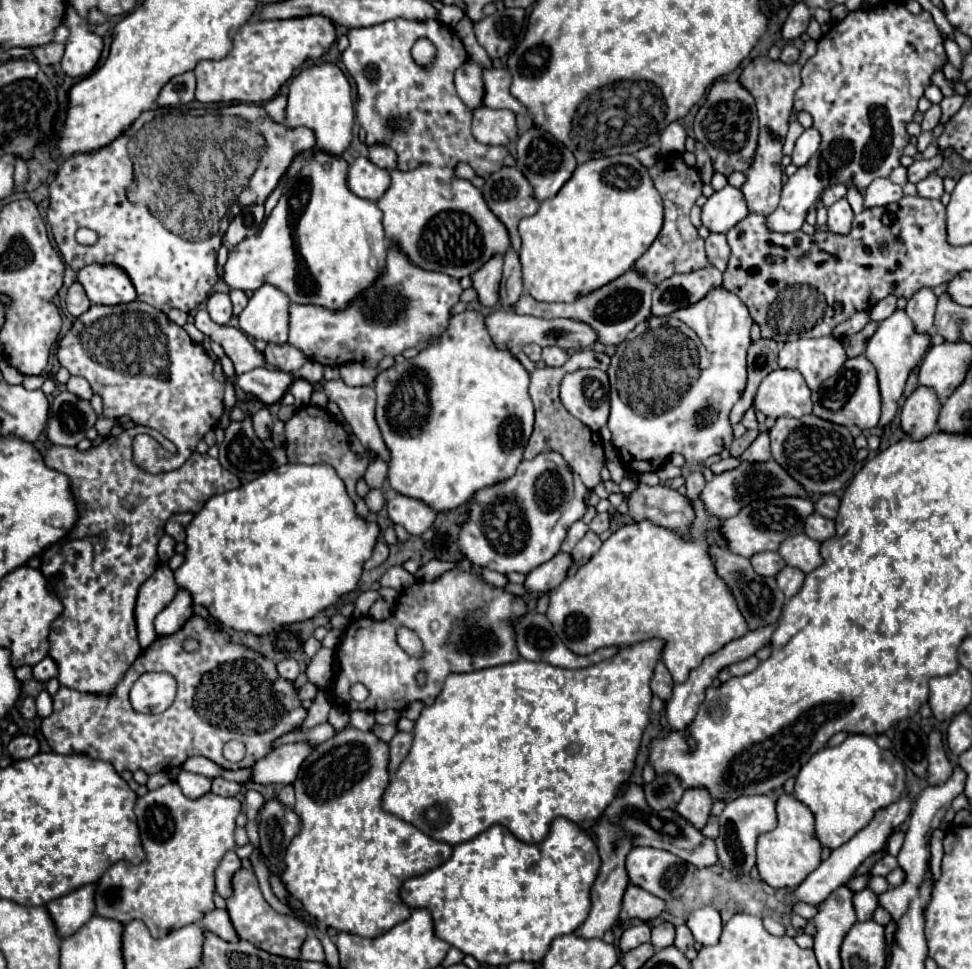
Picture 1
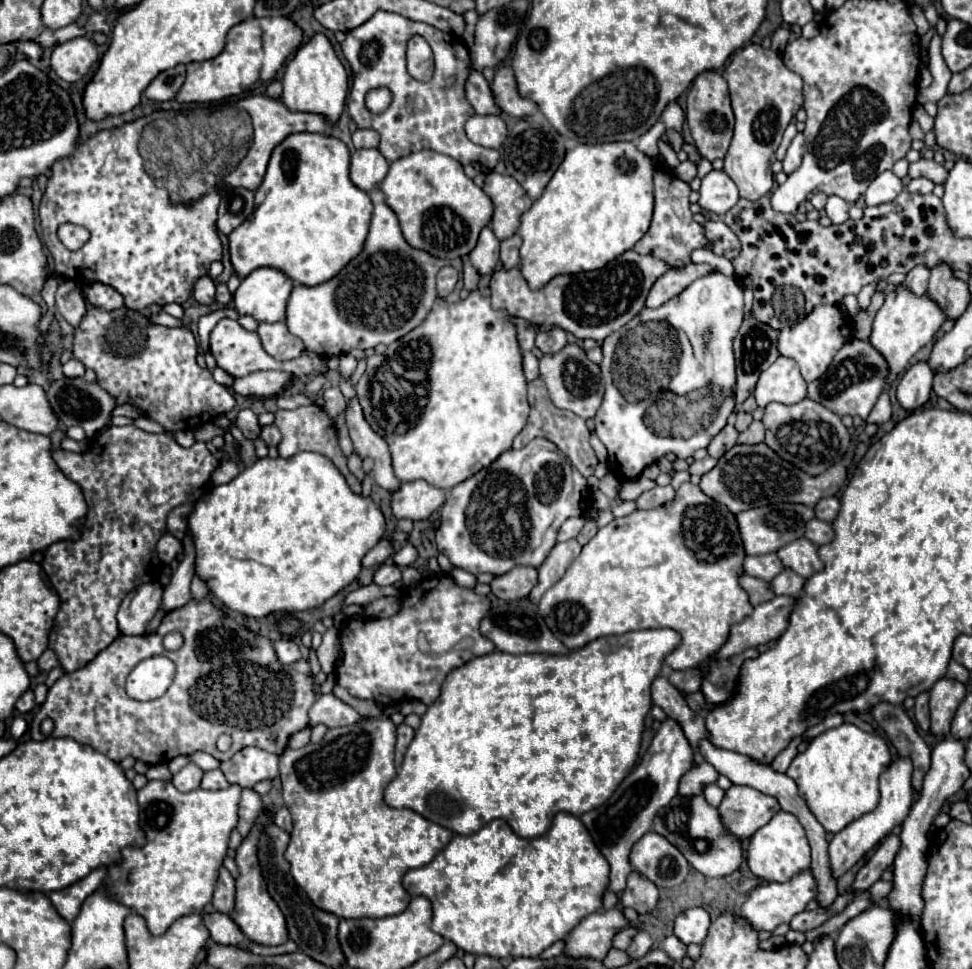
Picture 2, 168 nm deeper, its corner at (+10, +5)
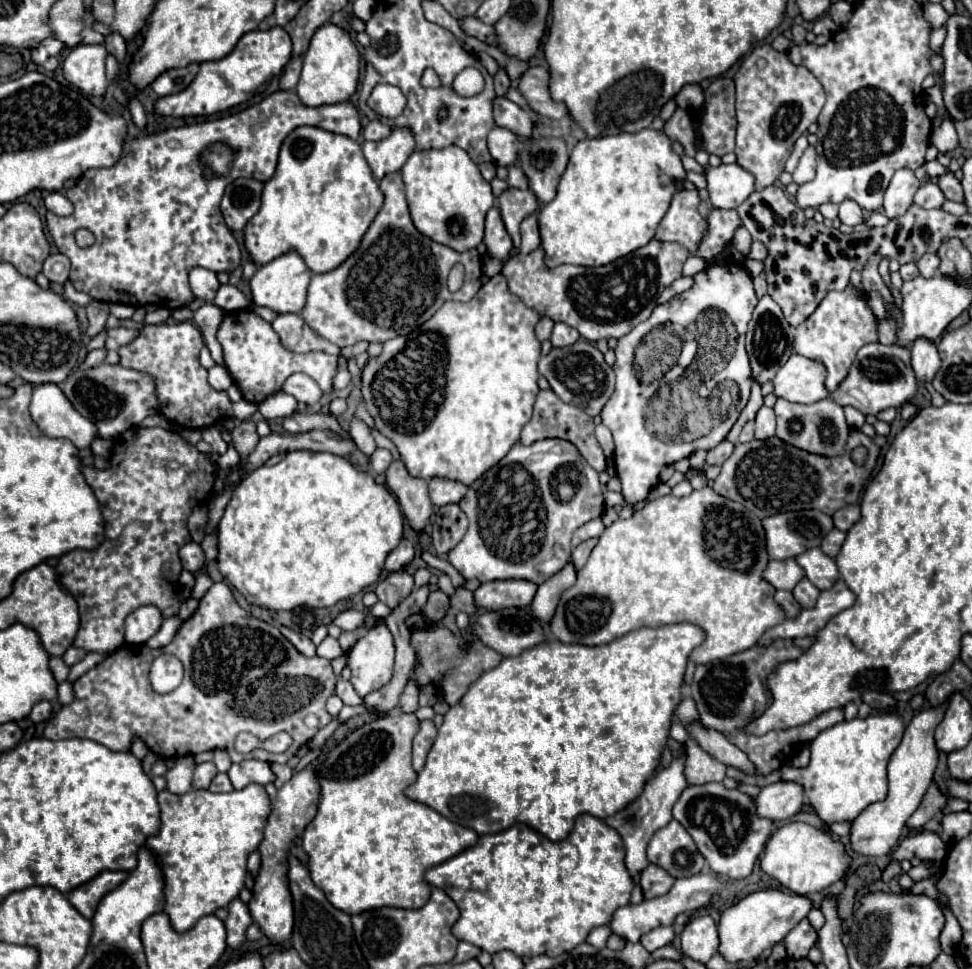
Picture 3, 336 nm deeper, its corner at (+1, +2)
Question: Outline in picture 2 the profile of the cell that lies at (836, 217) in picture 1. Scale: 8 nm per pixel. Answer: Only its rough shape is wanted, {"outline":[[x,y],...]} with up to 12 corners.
{"outline":[[828,197],[826,215],[832,223],[848,219],[848,201]]}

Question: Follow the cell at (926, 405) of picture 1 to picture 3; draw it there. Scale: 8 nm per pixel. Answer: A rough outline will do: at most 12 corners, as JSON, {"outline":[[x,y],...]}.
{"outline":[[911,344],[911,366],[919,382],[931,382],[941,366],[937,344]]}

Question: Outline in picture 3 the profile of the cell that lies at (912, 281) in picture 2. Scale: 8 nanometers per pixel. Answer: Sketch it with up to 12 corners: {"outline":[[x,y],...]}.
{"outline":[[923,254],[917,266],[925,278],[937,272],[939,256]]}

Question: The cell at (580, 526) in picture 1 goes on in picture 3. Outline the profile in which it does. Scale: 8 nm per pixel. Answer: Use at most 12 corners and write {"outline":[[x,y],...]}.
{"outline":[[601,518],[583,524],[573,534],[573,546],[599,538],[605,530]]}

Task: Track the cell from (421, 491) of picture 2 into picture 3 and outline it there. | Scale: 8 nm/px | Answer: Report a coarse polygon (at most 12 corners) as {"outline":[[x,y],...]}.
{"outline":[[431,478],[435,506],[459,502],[469,488],[463,482]]}

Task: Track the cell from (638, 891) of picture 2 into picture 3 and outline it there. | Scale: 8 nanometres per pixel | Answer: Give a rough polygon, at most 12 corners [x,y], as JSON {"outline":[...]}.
{"outline":[[649,864],[639,880],[645,898],[671,890],[675,878],[657,864]]}

